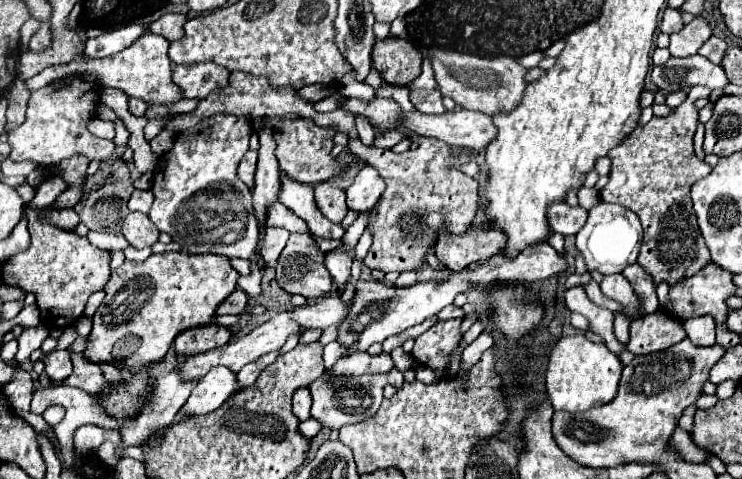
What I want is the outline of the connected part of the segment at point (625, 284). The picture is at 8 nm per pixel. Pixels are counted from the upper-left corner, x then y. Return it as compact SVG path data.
M614 274L614 276L604 276L602 282L600 282L600 288L602 292L612 298L612 300L618 300L620 304L626 306L628 314L630 314L630 320L636 318L636 310L640 306L630 282L622 276L622 274Z

